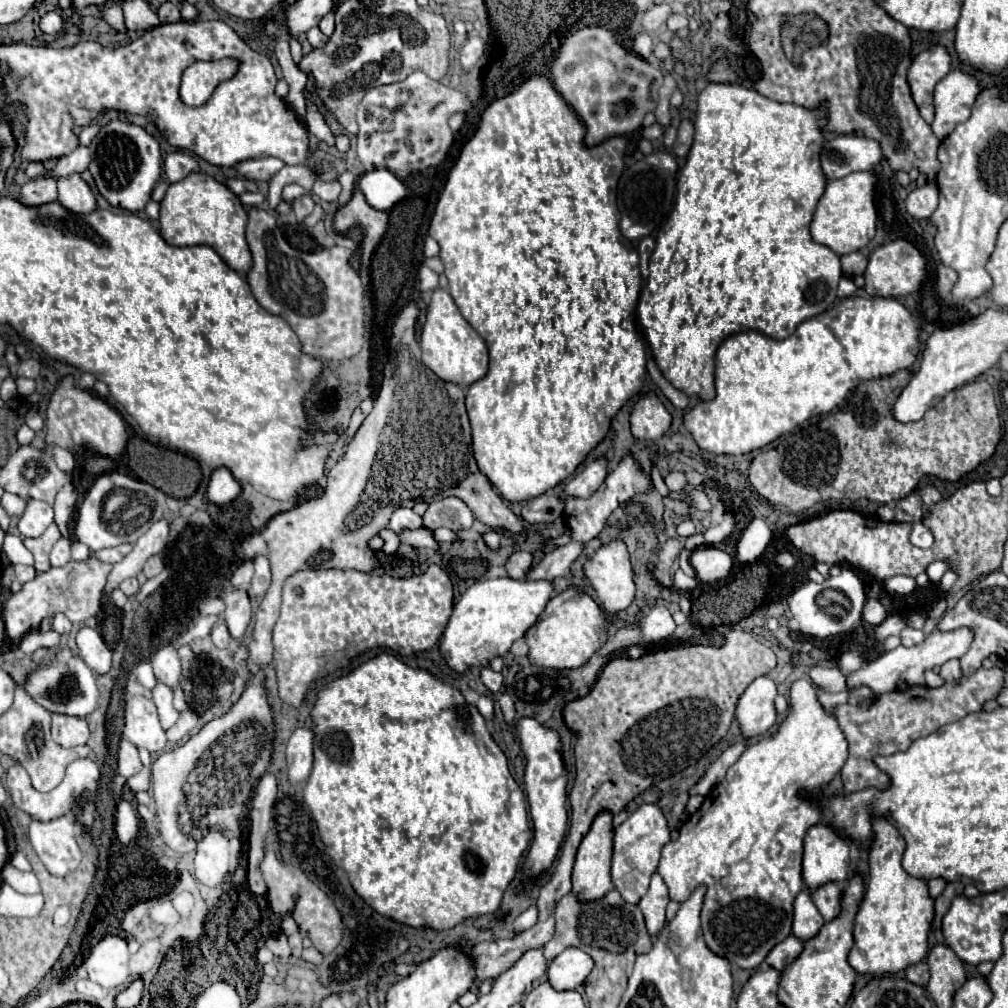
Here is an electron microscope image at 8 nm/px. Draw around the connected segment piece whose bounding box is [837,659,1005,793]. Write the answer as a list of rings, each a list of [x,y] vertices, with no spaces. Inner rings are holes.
[[[951,659],[949,663],[941,665],[941,677],[945,681],[941,687],[909,685],[907,689],[895,689],[875,697],[869,707],[837,707],[837,719],[849,743],[849,757],[841,769],[845,793],[863,791],[867,787],[875,787],[879,791],[889,789],[889,775],[873,763],[877,755],[893,755],[897,751],[905,751],[909,743],[913,743],[913,739],[919,739],[921,735],[931,735],[937,727],[943,727],[945,723],[955,723],[969,713],[983,711],[983,705],[997,699],[1005,687],[1005,673],[1001,669],[979,667],[973,675],[965,675],[957,659]]]

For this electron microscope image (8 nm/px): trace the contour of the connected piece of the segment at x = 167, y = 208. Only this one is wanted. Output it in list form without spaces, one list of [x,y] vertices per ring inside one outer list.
[[[189,173],[185,179],[171,183],[161,201],[161,237],[175,247],[209,245],[237,273],[247,273],[251,267],[251,251],[245,241],[247,213],[237,195],[223,183],[205,173]]]

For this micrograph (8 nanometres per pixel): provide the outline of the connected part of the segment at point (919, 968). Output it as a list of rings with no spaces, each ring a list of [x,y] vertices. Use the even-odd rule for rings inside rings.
[[[921,961],[921,963],[909,965],[909,967],[905,969],[905,977],[907,977],[911,983],[917,983],[917,985],[925,987],[927,981],[929,981],[929,969],[927,969],[927,963]]]

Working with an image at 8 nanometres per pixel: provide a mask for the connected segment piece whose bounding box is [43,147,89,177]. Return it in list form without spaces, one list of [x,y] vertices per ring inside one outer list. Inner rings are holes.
[[[77,147],[71,155],[65,155],[57,161],[57,165],[51,171],[45,171],[43,177],[65,177],[71,173],[81,173],[89,165],[89,149]]]

